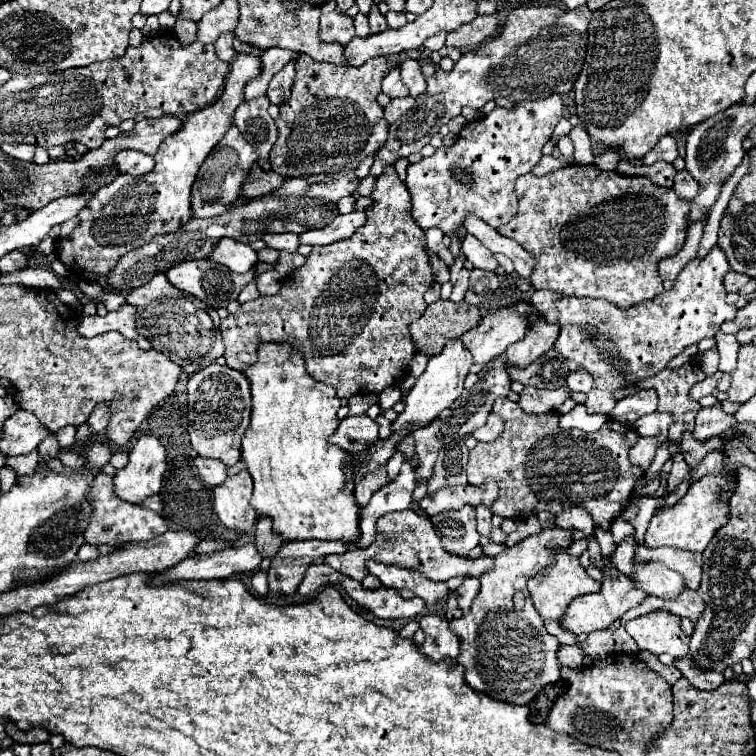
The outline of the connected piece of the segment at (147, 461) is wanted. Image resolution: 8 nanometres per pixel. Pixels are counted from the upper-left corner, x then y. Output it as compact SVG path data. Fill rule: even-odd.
M143 435L129 451L127 467L113 477L115 493L129 503L141 503L161 489L163 473L167 469L167 453L161 441L153 435Z

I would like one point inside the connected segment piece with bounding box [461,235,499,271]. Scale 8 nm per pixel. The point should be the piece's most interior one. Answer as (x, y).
(481, 257)

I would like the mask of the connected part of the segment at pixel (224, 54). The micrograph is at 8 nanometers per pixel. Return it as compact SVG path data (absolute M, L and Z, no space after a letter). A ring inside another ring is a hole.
M223 33L223 35L215 41L215 51L217 51L217 55L219 55L221 61L231 63L233 57L237 55L235 49L233 49L233 39L235 39L235 33Z

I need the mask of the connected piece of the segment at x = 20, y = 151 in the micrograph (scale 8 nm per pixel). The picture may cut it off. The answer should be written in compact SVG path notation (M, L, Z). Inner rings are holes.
M1 145L1 149L21 161L33 161L35 155L35 145Z

